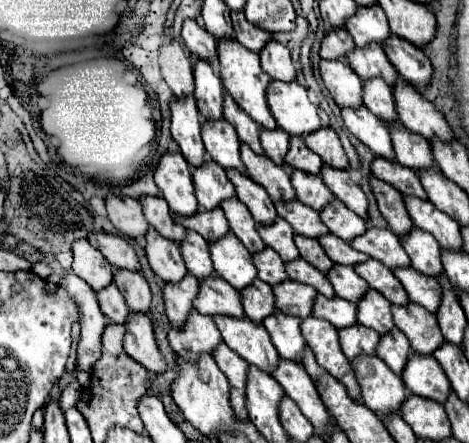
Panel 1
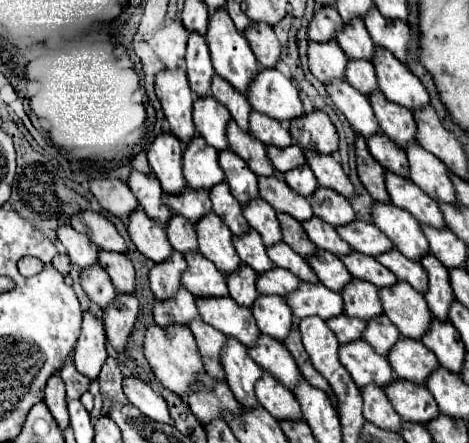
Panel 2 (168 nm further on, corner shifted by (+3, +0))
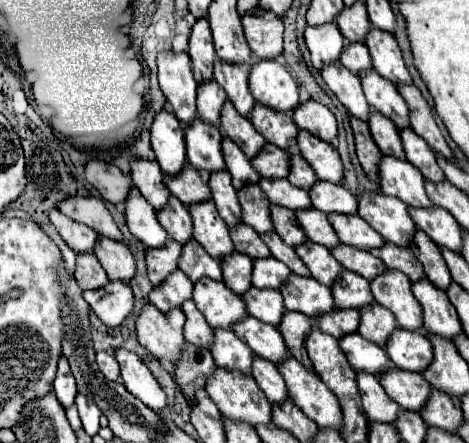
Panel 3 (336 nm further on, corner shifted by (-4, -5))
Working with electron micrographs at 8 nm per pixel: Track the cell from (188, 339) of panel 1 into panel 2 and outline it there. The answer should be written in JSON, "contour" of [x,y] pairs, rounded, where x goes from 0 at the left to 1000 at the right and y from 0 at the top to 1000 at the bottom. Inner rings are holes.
{"contour":[[[384,648],[384,661],[375,661],[375,670],[367,670],[367,679],[328,684],[328,725],[341,738],[354,738],[362,729],[401,734],[414,716],[422,716],[422,698],[418,698],[409,661],[401,661],[401,652],[392,652],[392,648]]]}

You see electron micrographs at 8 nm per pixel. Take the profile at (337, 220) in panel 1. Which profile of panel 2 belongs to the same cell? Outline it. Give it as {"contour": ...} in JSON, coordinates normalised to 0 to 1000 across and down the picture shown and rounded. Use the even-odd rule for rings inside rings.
{"contour":[[[678,422],[678,427],[657,445],[657,458],[665,463],[670,485],[682,490],[682,494],[691,494],[691,499],[704,503],[708,512],[738,508],[738,503],[746,503],[746,499],[759,494],[755,472],[746,467],[742,449],[729,445],[725,436],[716,436],[712,427]]]}

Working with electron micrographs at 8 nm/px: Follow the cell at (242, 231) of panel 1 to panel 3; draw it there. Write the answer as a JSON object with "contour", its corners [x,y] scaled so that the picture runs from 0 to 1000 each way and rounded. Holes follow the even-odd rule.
{"contour":[[[484,384],[475,393],[450,393],[450,433],[454,433],[454,456],[471,492],[484,501],[484,510],[497,515],[514,506],[514,460]]]}

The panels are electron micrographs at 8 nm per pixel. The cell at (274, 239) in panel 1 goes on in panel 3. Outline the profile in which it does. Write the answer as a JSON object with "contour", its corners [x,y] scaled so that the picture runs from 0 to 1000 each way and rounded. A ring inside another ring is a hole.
{"contour":[[[522,420],[514,433],[505,433],[510,456],[514,456],[514,488],[518,501],[535,515],[544,515],[552,528],[565,524],[586,524],[582,501],[578,501],[578,479],[574,465],[578,456],[569,456],[569,442],[561,438],[561,429],[552,429],[552,420]]]}

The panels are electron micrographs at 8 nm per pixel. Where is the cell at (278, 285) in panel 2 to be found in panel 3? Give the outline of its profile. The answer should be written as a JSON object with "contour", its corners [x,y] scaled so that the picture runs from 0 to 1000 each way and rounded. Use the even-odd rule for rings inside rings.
{"contour":[[[582,578],[539,591],[539,646],[544,650],[595,655],[612,637],[616,619],[620,619],[620,609]]]}

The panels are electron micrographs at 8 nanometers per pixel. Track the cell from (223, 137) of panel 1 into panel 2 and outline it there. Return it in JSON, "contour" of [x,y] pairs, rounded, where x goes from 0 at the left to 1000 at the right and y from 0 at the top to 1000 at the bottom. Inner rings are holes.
{"contour":[[[452,214],[422,219],[414,228],[414,287],[418,296],[465,341],[486,336],[482,318],[482,282],[490,273],[486,246],[469,237]]]}

